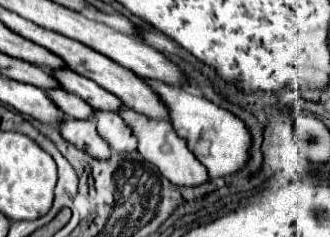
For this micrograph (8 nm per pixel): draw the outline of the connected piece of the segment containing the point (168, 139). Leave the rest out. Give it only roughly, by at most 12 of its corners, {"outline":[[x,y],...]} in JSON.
{"outline":[[121,111],[141,157],[173,185],[211,179],[169,123]]}

